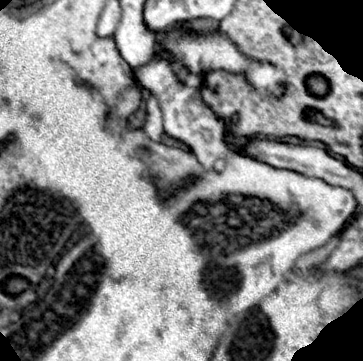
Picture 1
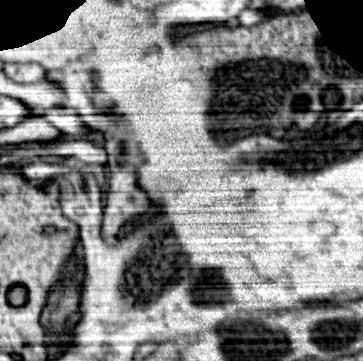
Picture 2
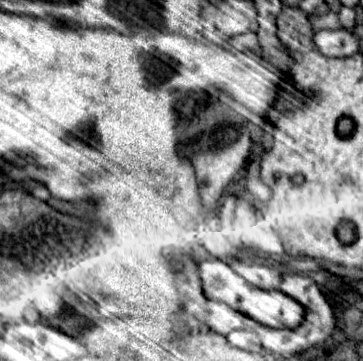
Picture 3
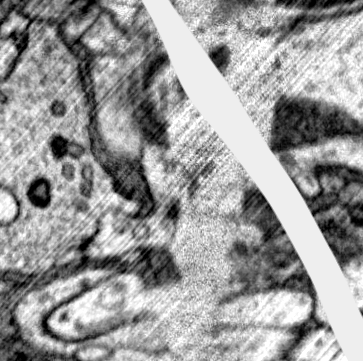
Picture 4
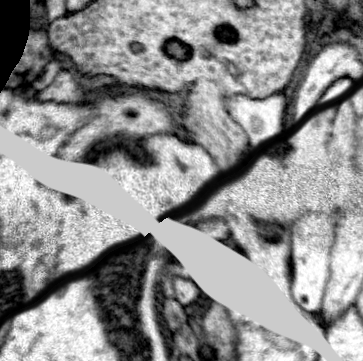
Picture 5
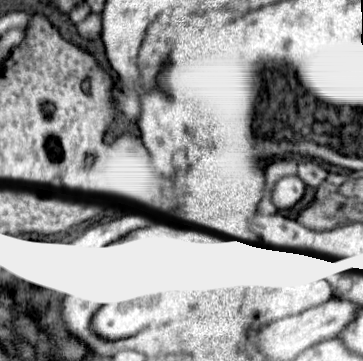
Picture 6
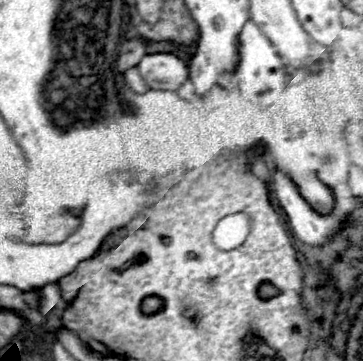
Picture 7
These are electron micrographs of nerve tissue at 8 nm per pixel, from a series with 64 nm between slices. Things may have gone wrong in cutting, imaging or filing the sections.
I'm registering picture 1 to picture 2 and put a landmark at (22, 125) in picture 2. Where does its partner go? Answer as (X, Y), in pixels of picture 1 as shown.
(156, 45)

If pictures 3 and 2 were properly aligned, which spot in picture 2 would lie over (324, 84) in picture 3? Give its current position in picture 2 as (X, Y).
(51, 330)

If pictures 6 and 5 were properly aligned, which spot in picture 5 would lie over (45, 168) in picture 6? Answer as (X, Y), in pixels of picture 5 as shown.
(192, 41)

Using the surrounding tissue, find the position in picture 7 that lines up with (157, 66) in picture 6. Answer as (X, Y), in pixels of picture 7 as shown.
(65, 224)

